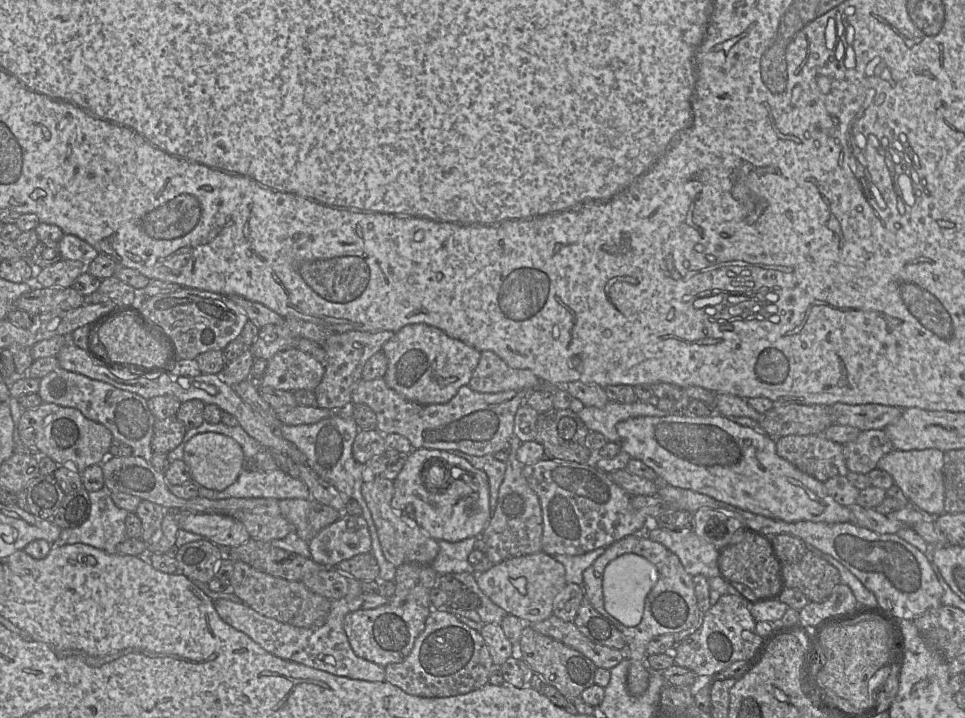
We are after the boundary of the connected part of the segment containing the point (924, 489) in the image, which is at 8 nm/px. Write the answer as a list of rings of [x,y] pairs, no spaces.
[[[936,448],[922,450],[892,450],[877,463],[877,468],[888,472],[906,497],[926,512],[940,516],[945,513],[943,478],[944,452]]]

